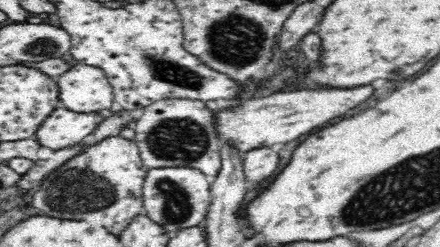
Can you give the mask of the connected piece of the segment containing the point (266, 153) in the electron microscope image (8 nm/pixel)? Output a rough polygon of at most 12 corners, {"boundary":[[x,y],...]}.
{"boundary":[[278,148],[244,154],[250,187],[268,183],[278,171]]}

